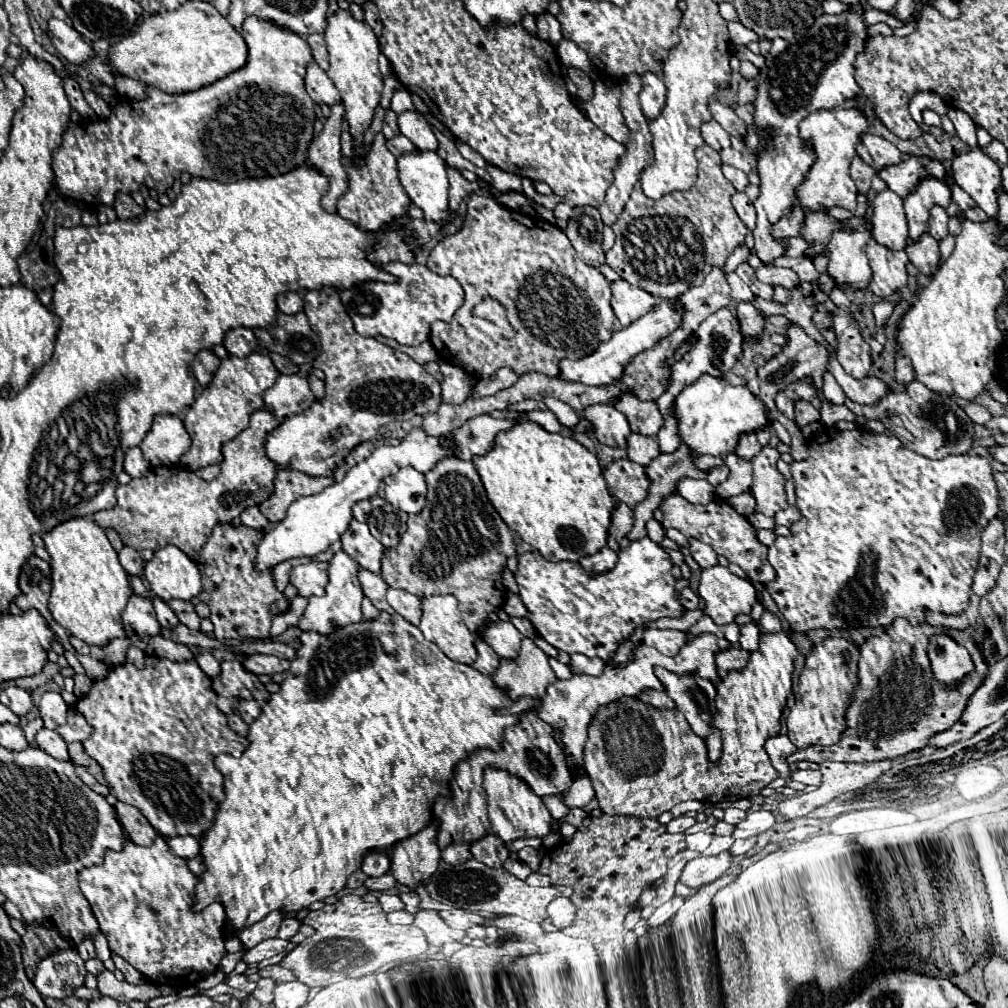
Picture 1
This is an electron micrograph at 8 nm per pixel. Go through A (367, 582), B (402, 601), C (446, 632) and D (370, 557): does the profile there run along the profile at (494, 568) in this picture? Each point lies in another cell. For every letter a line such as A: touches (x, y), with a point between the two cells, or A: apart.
A: touches (384, 580)
B: touches (406, 590)
C: touches (458, 607)
D: touches (381, 561)

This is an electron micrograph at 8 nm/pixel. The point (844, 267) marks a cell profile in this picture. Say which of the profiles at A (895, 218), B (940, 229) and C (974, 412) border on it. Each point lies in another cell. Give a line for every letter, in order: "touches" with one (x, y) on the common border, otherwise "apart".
A: touches (870, 229)
B: apart
C: apart

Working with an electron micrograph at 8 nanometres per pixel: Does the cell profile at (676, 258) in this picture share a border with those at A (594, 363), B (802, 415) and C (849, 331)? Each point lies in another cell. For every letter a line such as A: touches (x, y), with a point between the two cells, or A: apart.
A: touches (665, 299)
B: apart
C: apart

